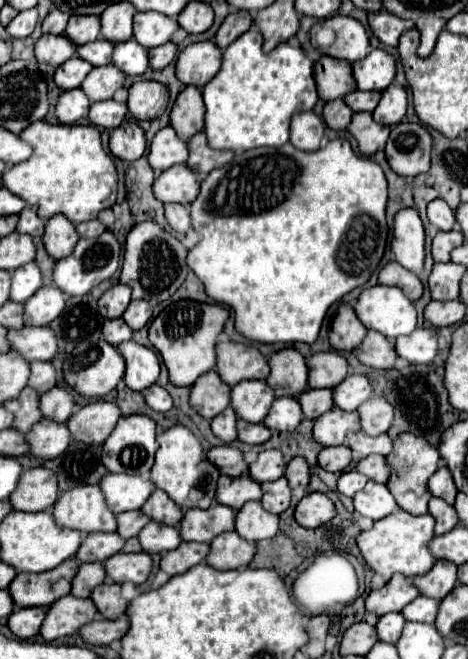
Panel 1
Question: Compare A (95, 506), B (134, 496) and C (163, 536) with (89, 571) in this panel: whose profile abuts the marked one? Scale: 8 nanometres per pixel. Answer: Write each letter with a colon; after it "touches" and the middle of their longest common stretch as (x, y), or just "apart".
A: apart
B: apart
C: apart

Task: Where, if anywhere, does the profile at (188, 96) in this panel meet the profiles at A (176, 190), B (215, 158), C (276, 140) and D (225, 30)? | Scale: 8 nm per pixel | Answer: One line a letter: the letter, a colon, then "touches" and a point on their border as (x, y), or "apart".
A: apart
B: touches (193, 135)
C: touches (204, 110)
D: apart

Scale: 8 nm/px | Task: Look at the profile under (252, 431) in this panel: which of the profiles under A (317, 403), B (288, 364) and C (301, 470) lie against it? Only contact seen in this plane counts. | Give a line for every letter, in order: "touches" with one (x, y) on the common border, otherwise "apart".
A: apart
B: apart
C: apart

